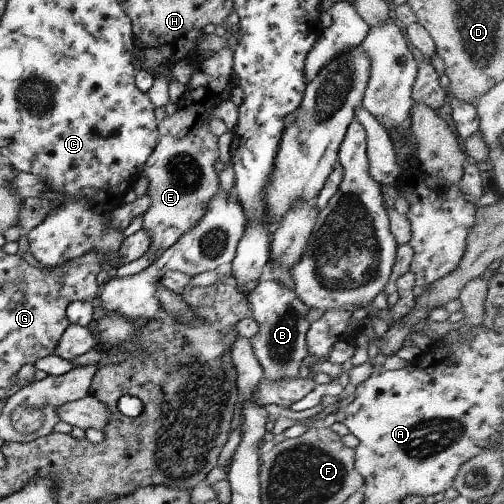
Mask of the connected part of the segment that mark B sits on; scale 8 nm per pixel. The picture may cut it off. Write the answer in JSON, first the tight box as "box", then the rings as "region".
{"box":[246,280,310,384],"region":[[[273,280],[259,281],[247,294],[246,299],[251,317],[258,324],[258,332],[248,341],[262,368],[262,379],[281,384],[281,380],[297,378],[301,361],[308,355],[305,335],[310,325],[307,322],[307,312],[310,308],[307,308],[294,292]]]}

